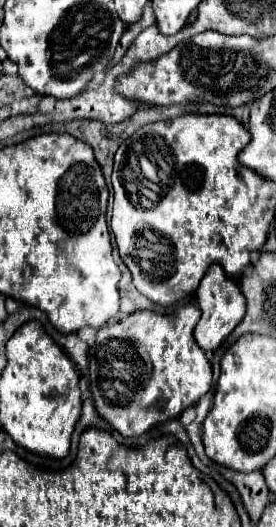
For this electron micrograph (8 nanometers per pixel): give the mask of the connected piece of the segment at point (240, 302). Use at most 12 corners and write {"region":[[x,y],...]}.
{"region":[[212,264],[196,290],[194,340],[216,350],[244,318],[238,284]]}

